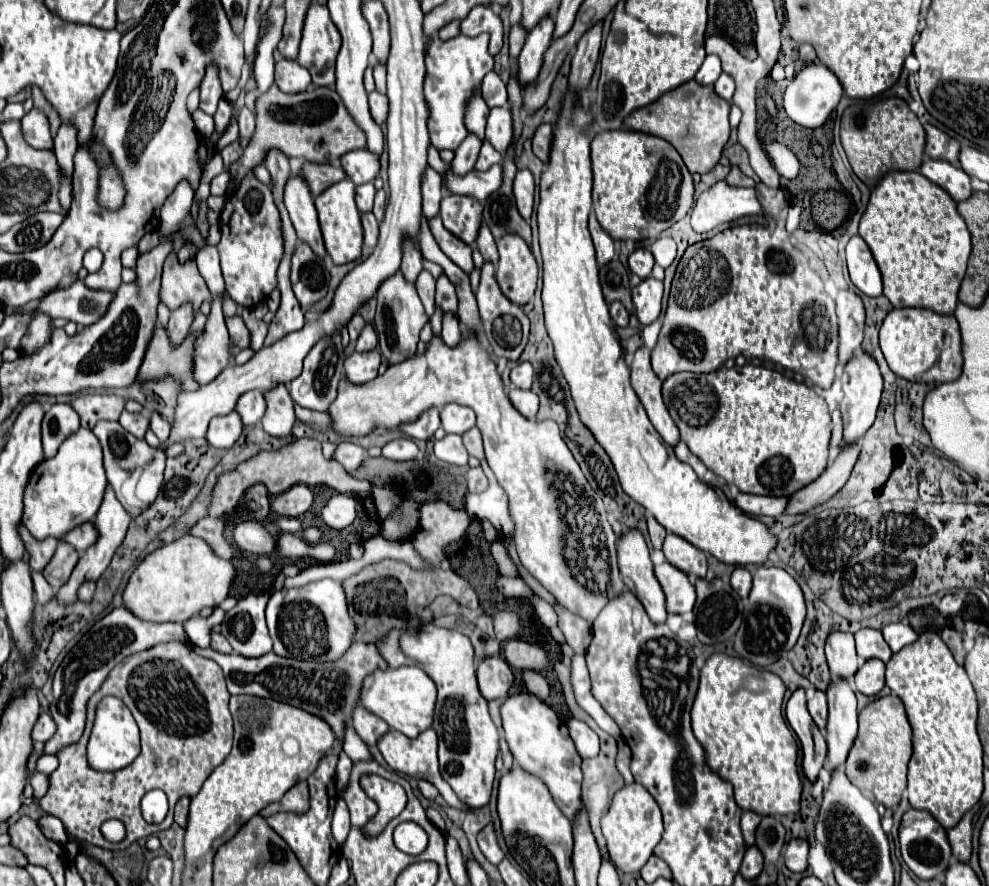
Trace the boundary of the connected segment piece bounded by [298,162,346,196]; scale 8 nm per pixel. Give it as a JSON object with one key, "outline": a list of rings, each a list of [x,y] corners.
{"outline":[[[304,162],[298,172],[304,182],[308,182],[308,188],[312,196],[318,196],[328,188],[328,184],[334,184],[336,180],[344,180],[346,174],[340,166],[330,166],[330,164],[312,164]]]}

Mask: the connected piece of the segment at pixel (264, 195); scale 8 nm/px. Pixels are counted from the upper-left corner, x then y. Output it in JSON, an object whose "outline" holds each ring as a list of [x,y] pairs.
{"outline":[[[252,172],[242,178],[240,186],[230,196],[230,202],[232,214],[228,222],[222,222],[220,226],[222,240],[218,244],[226,292],[236,304],[254,308],[276,288],[276,270],[284,254],[284,246],[280,242],[280,214],[272,202],[270,188],[256,180]]]}

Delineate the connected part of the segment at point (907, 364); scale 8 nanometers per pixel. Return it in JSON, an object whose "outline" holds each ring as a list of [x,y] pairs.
{"outline":[[[896,308],[884,318],[880,348],[892,372],[910,382],[944,384],[956,380],[962,372],[960,330],[954,316],[942,316],[924,308]]]}

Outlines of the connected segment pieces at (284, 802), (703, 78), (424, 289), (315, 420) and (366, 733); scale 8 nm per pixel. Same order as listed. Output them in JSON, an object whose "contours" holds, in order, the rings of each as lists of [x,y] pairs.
{"contours":[[[[306,780],[298,782],[296,786],[292,786],[292,788],[282,796],[282,800],[268,804],[260,814],[268,818],[270,814],[276,814],[276,812],[282,812],[282,810],[284,810],[284,812],[288,812],[288,810],[306,812],[306,810],[308,810],[308,782],[306,782]]],[[[706,56],[704,64],[702,64],[700,70],[696,72],[696,82],[698,82],[698,84],[714,84],[720,74],[722,74],[720,58],[716,58],[716,56]]],[[[422,270],[420,276],[416,278],[416,288],[428,316],[434,314],[434,286],[436,286],[436,280],[432,278],[432,274],[428,270]]],[[[295,403],[295,416],[298,416],[300,420],[304,420],[306,424],[310,424],[314,430],[318,432],[330,432],[330,420],[328,420],[328,414],[326,412],[314,412],[314,410],[308,410],[308,408],[302,408]]],[[[358,706],[358,708],[354,710],[354,714],[352,714],[352,724],[354,724],[358,736],[360,736],[368,746],[376,744],[378,738],[388,730],[388,724],[386,724],[382,718],[378,718],[376,714],[370,714],[364,706]]]]}

